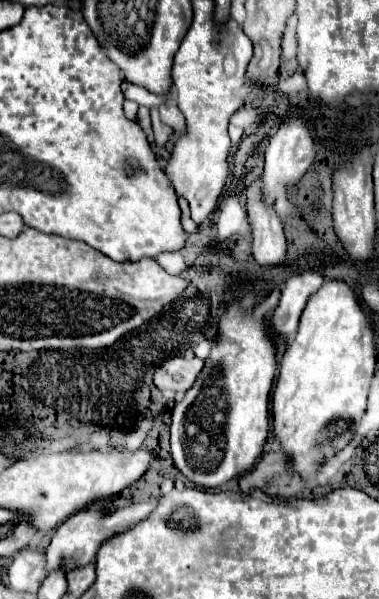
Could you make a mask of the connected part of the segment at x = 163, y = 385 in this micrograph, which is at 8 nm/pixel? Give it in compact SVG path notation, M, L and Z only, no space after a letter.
M168 358L156 372L154 372L154 384L160 390L174 390L174 392L186 392L200 370L204 368L204 360L200 358Z

